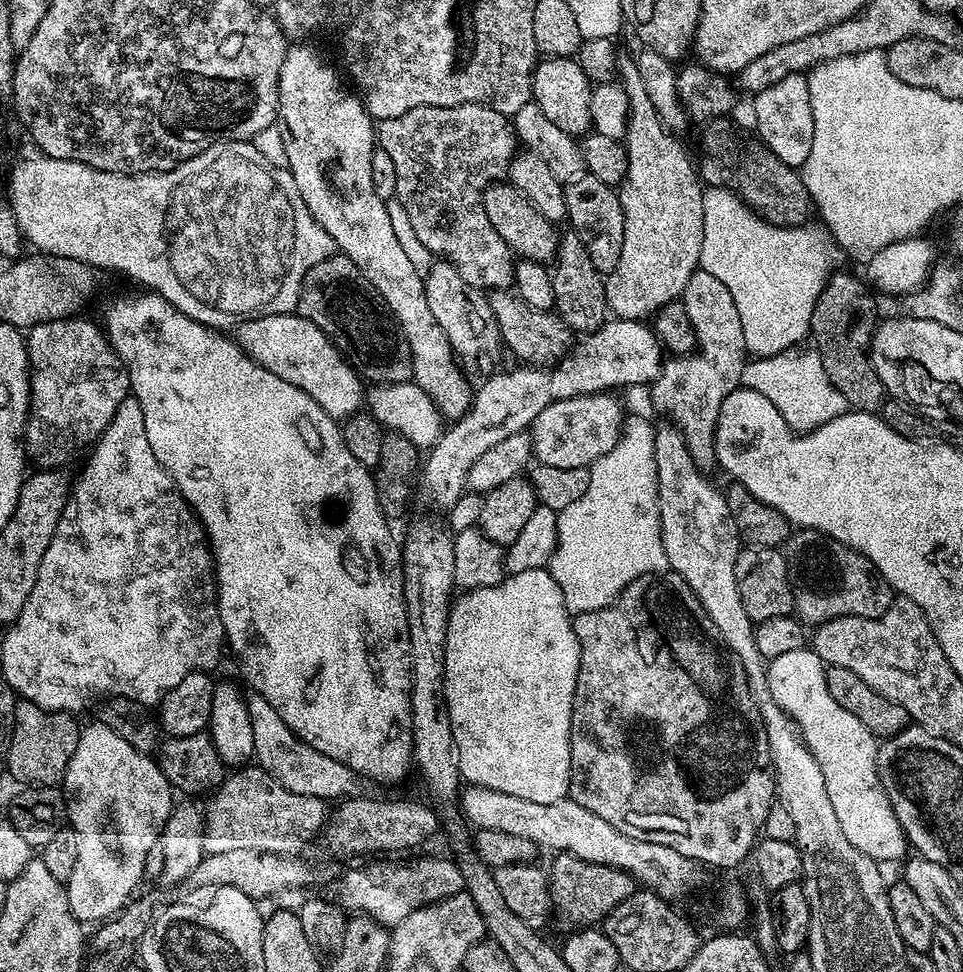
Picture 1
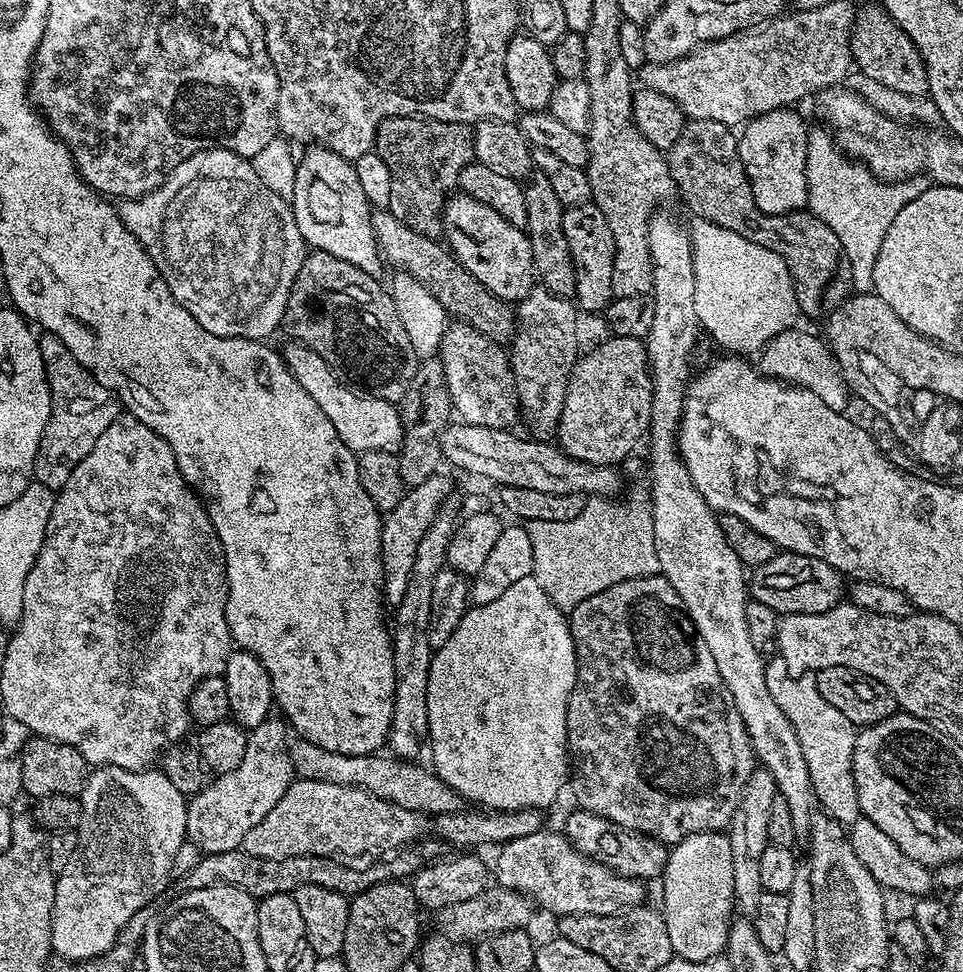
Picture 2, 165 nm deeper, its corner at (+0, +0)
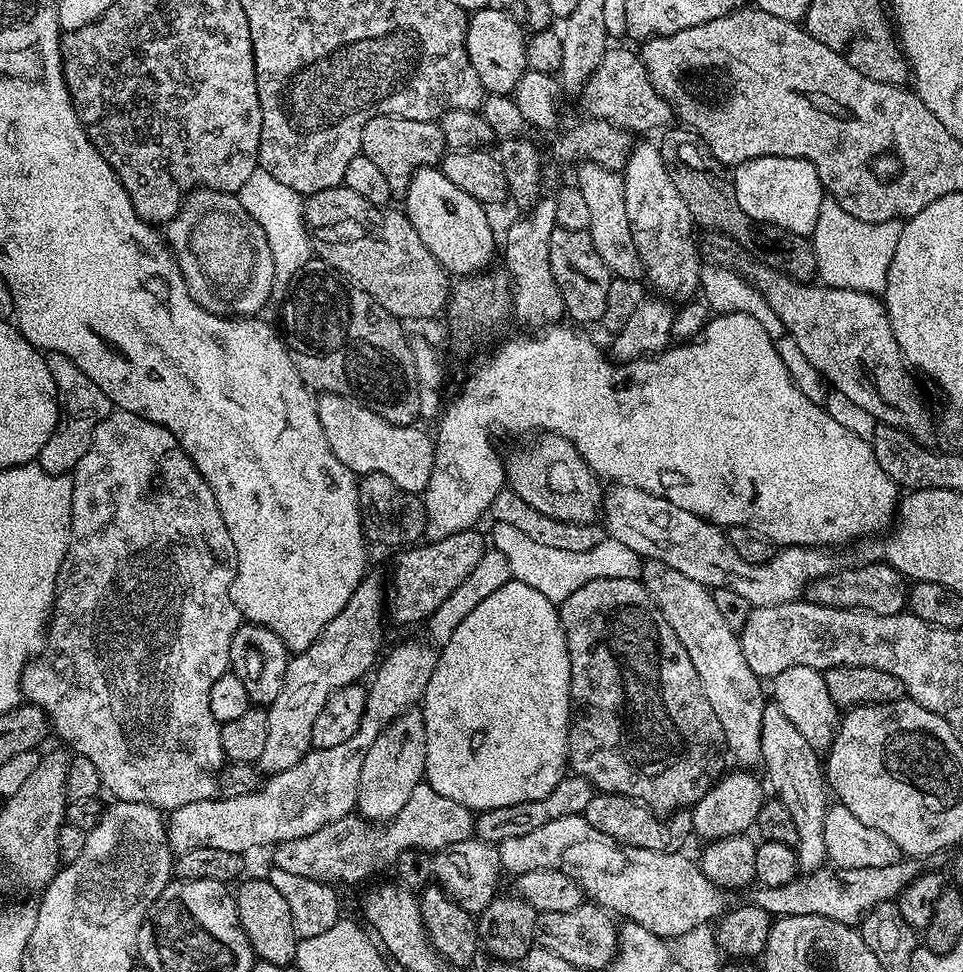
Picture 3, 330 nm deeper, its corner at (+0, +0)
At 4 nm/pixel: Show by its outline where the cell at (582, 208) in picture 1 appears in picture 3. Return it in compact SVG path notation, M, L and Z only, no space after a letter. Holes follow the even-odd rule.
M557 227L550 234L550 242L548 245L550 246L550 270L554 270L554 282L558 282L558 286L560 287L567 319L577 320L577 322L572 321L577 325L596 324L600 322L606 311L607 294L609 293L613 275L608 271L606 262L602 262L598 250L594 250L592 237L587 232L566 230L565 228Z

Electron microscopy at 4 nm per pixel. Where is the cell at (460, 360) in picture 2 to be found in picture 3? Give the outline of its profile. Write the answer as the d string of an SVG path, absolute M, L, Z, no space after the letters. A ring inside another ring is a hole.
M545 431L537 448L520 448L512 457L506 460L506 484L522 502L530 502L534 510L542 514L550 514L567 524L590 524L601 515L604 507L604 493L600 488L601 481L588 464L580 457L580 452L564 436L557 436L555 432Z

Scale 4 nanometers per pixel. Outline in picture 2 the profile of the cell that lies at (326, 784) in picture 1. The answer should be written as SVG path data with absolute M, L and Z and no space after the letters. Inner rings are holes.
M296 738L291 741L288 757L292 763L293 773L301 780L354 786L386 802L394 802L398 806L421 814L459 812L466 804L464 797L458 795L450 786L446 786L446 782L442 782L442 778L438 778L435 771L427 767L419 768L419 763L402 760L391 754L347 756L326 750L309 740Z

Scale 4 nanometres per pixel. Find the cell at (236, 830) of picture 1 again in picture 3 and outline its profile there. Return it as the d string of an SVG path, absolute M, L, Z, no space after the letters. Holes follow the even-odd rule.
M421 782L420 785L414 790L414 794L410 798L410 802L406 802L406 806L402 806L402 810L394 817L384 823L380 822L369 822L359 814L349 814L338 818L333 824L326 824L322 826L320 830L306 836L304 838L294 838L293 840L287 840L281 844L275 845L271 849L272 852L272 864L277 868L289 871L290 874L302 874L302 878L314 878L315 880L322 880L325 882L337 882L341 880L344 884L356 884L359 880L364 880L367 876L372 876L375 872L380 872L384 867L395 865L396 859L403 851L410 850L411 848L418 848L426 853L435 854L440 851L441 848L447 846L447 844L453 844L454 842L462 842L463 840L473 839L474 836L474 812L473 809L462 806L458 802L454 802L454 798L442 798L442 794L438 794L428 783Z

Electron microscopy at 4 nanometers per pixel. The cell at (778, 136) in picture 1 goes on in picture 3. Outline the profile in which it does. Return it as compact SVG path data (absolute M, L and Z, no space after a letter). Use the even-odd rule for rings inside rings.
M759 156L735 165L731 173L736 201L750 219L794 236L811 237L818 226L818 214L826 193L818 178L818 170L802 158Z

